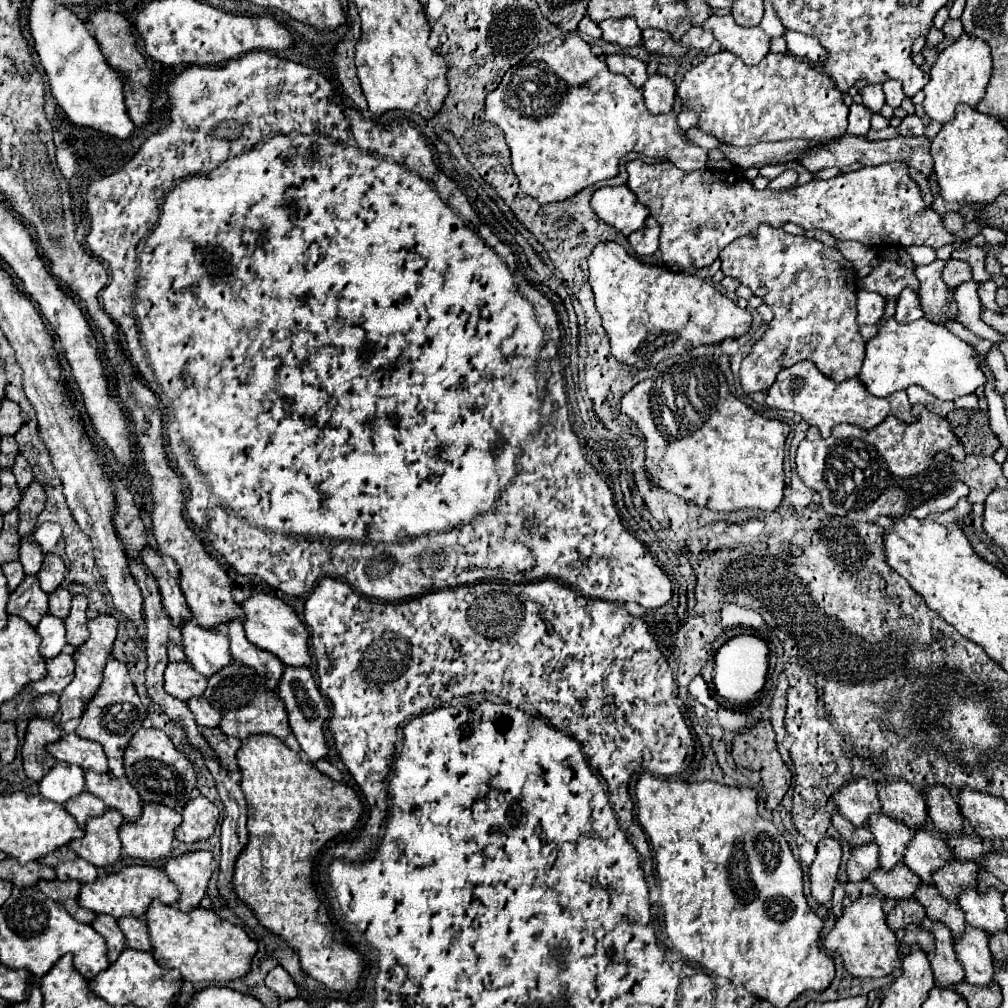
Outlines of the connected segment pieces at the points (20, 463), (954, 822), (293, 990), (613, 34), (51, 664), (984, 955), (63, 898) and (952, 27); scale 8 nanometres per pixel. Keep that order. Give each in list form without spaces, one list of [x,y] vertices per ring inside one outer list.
[[[18,454],[12,472],[14,472],[16,480],[18,480],[18,488],[20,488],[20,492],[24,492],[24,488],[28,488],[28,484],[32,484],[32,480],[34,480],[32,468],[28,466],[28,462],[26,462],[26,458],[24,458],[22,454]]]
[[[934,784],[932,788],[924,788],[924,798],[928,806],[928,816],[932,818],[934,826],[944,832],[960,834],[962,832],[962,816],[960,808],[954,802],[954,796],[942,784]]]
[[[276,966],[274,970],[270,970],[270,974],[266,976],[266,986],[272,988],[284,1000],[298,996],[298,986],[282,966]]]
[[[626,16],[626,18],[608,18],[604,22],[600,22],[602,28],[602,40],[606,42],[614,42],[622,48],[630,48],[630,46],[638,46],[642,40],[642,30],[636,26],[636,20]]]
[[[60,654],[56,658],[46,660],[46,668],[48,668],[48,676],[32,682],[30,686],[38,692],[38,694],[60,694],[74,678],[74,656],[72,654]]]
[[[966,924],[966,930],[962,936],[954,938],[954,950],[956,958],[964,968],[966,982],[976,986],[994,984],[994,966],[992,966],[992,954],[988,948],[988,934],[980,932],[978,928],[972,928]]]
[[[40,880],[38,882],[38,888],[48,896],[52,898],[54,902],[62,904],[68,912],[72,912],[72,916],[76,916],[78,922],[86,922],[86,924],[92,924],[92,920],[96,918],[96,914],[92,914],[90,910],[84,910],[80,904],[78,904],[78,894],[80,894],[80,882],[74,882],[74,880],[68,880],[68,882],[60,882],[60,880]]]
[[[948,18],[946,22],[944,22],[944,28],[942,28],[942,32],[946,34],[946,36],[950,36],[950,38],[958,38],[964,30],[962,30],[962,24],[960,24],[960,20],[954,20],[954,18]]]

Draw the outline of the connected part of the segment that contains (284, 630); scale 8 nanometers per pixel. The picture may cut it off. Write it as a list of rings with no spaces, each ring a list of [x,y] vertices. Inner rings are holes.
[[[258,594],[248,598],[242,604],[246,618],[244,618],[244,630],[246,636],[252,644],[256,644],[256,648],[272,652],[282,664],[286,666],[310,666],[310,652],[308,652],[308,630],[306,624],[298,618],[298,614],[284,604],[280,598],[270,596],[270,594]]]

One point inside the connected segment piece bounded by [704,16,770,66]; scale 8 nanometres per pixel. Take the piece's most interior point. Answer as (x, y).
(751, 44)

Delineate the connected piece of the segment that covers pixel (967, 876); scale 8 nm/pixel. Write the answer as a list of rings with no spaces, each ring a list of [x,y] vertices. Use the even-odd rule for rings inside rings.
[[[952,858],[944,868],[938,868],[932,876],[934,886],[946,900],[956,900],[966,886],[976,886],[976,862]]]

